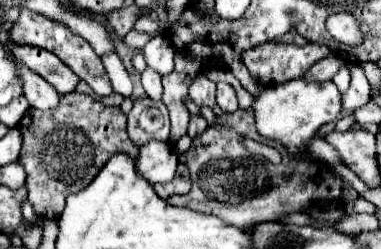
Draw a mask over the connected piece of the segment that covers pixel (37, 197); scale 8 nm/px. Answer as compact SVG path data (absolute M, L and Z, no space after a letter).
M78 91L62 95L60 107L52 111L30 107L16 129L22 133L18 161L28 175L28 201L40 217L48 219L60 217L66 197L92 183L110 155L126 151L128 155L136 157L140 149L128 139L126 115L120 111L120 107L108 107Z

